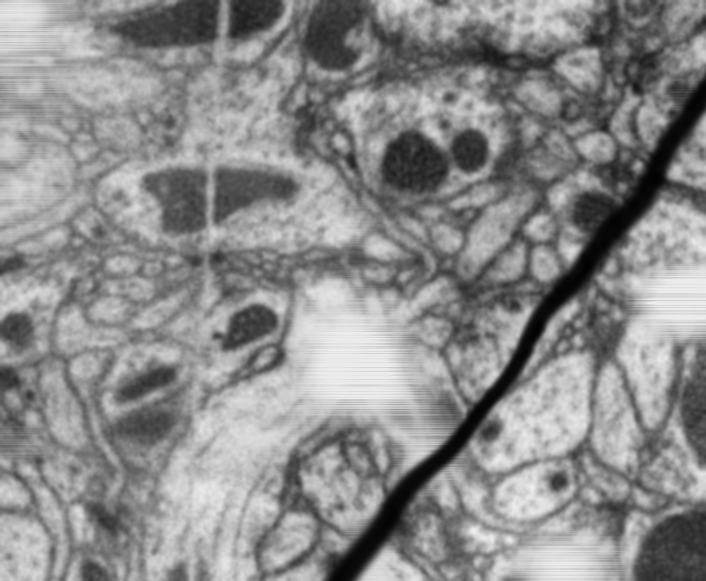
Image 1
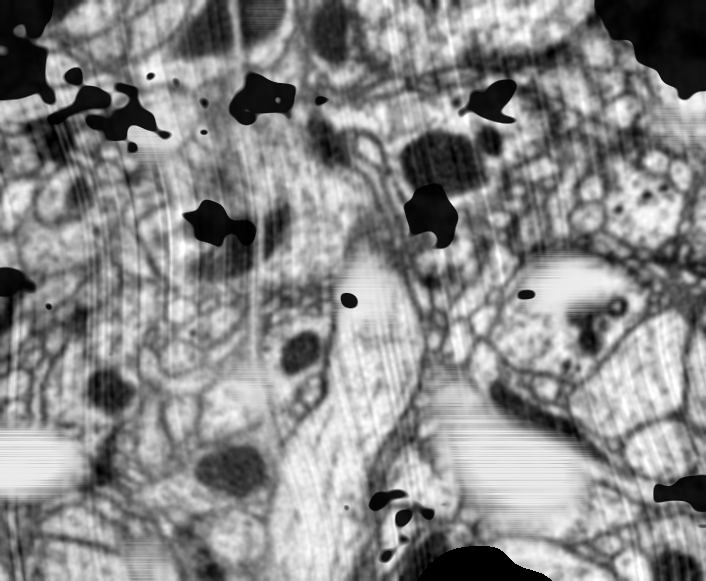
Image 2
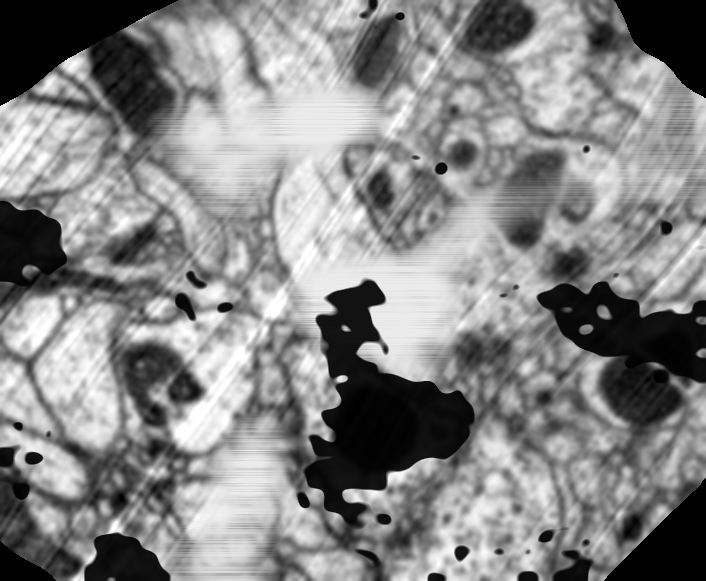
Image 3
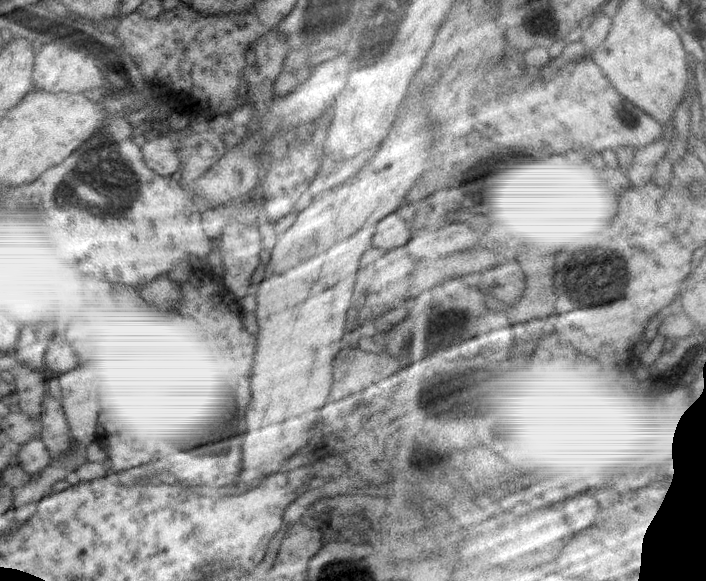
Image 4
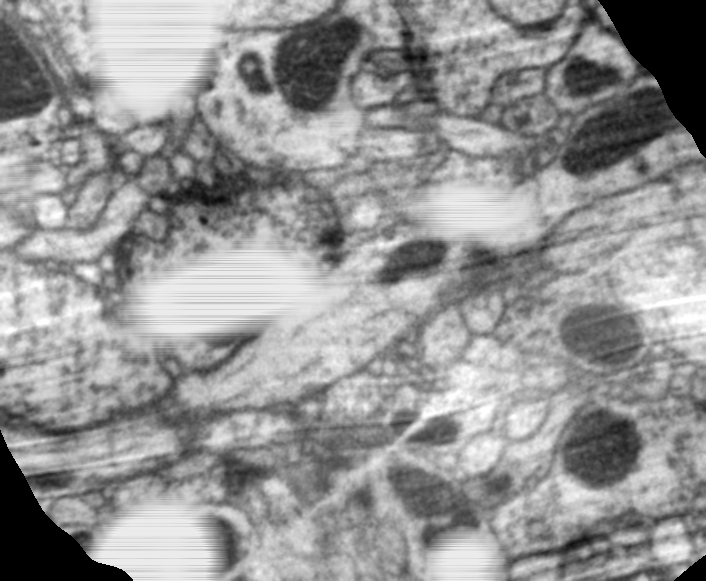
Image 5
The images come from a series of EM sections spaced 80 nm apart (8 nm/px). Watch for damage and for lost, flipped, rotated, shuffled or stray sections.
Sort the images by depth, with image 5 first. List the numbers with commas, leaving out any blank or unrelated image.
5, 4, 3, 2, 1

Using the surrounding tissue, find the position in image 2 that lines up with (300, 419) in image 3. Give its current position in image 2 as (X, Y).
(504, 220)

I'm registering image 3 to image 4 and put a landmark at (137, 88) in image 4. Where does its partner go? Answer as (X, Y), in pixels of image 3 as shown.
(87, 277)

